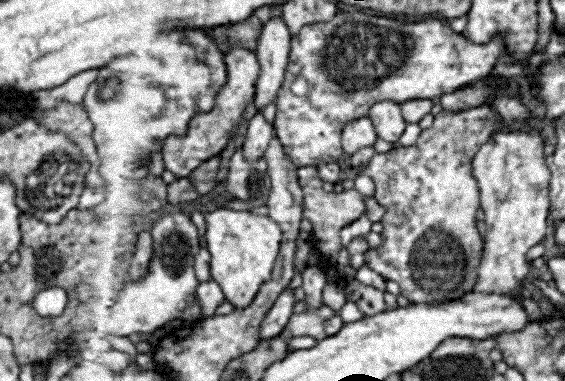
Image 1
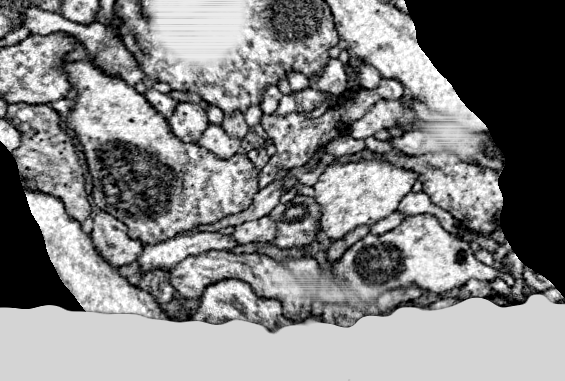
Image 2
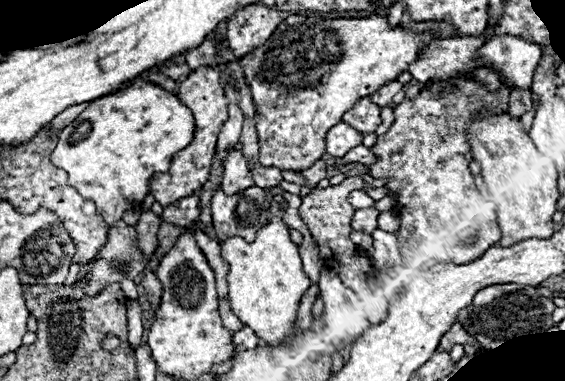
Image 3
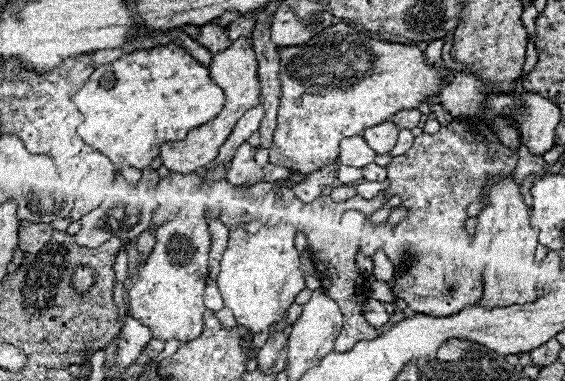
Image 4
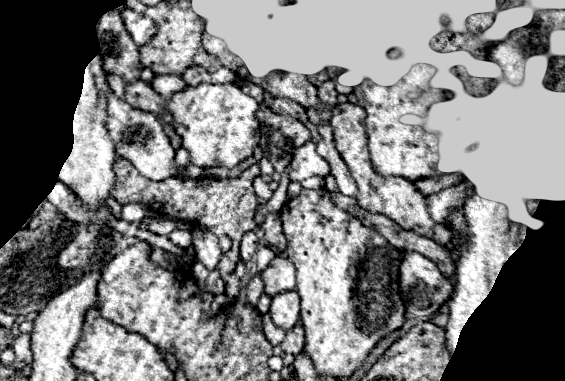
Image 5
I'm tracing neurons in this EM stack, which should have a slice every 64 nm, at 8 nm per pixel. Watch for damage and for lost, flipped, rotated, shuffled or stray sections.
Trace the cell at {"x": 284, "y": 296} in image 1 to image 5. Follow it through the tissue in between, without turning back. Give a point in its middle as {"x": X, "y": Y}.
{"x": 138, "y": 94}

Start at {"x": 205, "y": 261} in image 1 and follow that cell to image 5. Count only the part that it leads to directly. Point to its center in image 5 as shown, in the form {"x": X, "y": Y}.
{"x": 223, "y": 75}

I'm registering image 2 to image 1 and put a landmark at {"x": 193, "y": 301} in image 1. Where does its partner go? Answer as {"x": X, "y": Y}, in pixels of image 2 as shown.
{"x": 420, "y": 220}

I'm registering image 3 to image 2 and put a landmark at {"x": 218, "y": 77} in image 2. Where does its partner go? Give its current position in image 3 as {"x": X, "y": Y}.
{"x": 397, "y": 150}

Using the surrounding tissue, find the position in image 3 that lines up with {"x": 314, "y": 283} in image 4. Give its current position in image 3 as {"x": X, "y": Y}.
{"x": 323, "y": 274}

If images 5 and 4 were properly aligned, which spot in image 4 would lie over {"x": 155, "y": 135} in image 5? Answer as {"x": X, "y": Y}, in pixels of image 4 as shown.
{"x": 299, "y": 333}

